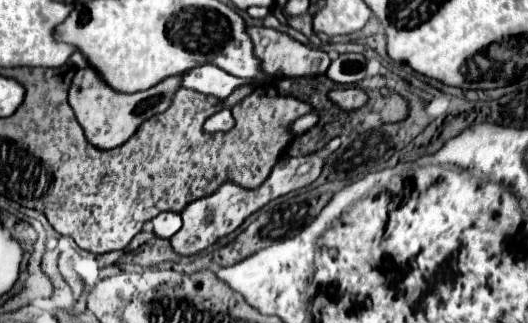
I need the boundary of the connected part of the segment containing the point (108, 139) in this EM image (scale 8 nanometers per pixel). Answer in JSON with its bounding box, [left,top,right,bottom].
[68,68,178,150]

